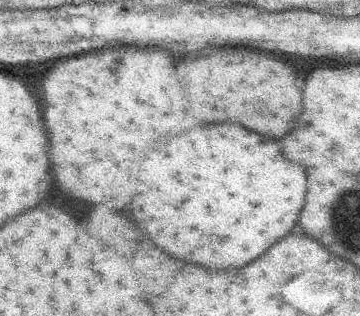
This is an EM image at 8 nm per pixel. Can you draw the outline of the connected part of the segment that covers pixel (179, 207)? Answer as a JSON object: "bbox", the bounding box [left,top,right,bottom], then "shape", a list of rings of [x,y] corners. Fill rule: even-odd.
{"bbox":[136,123,306,271],"shape":[[[226,123],[226,125],[200,125],[200,127],[194,127],[190,131],[186,131],[184,135],[178,135],[176,139],[172,139],[166,147],[158,149],[156,153],[150,155],[150,159],[144,161],[146,165],[146,179],[142,181],[142,193],[136,195],[138,199],[142,199],[142,207],[154,207],[154,221],[150,223],[150,219],[146,219],[148,223],[144,225],[146,233],[150,235],[152,243],[156,247],[162,247],[164,251],[168,251],[172,257],[176,259],[184,259],[186,263],[192,263],[192,265],[198,265],[198,267],[206,267],[206,269],[216,269],[216,271],[224,271],[224,269],[236,269],[236,267],[244,267],[246,263],[252,263],[258,255],[262,255],[268,247],[272,247],[280,237],[284,237],[286,233],[292,231],[292,227],[296,225],[296,219],[298,219],[298,213],[300,209],[304,207],[304,197],[306,197],[306,169],[300,167],[300,165],[292,165],[288,163],[284,157],[282,157],[282,149],[280,149],[280,143],[272,143],[272,141],[266,141],[262,139],[260,135],[256,133],[250,133],[238,125],[232,125],[232,123]]]}

